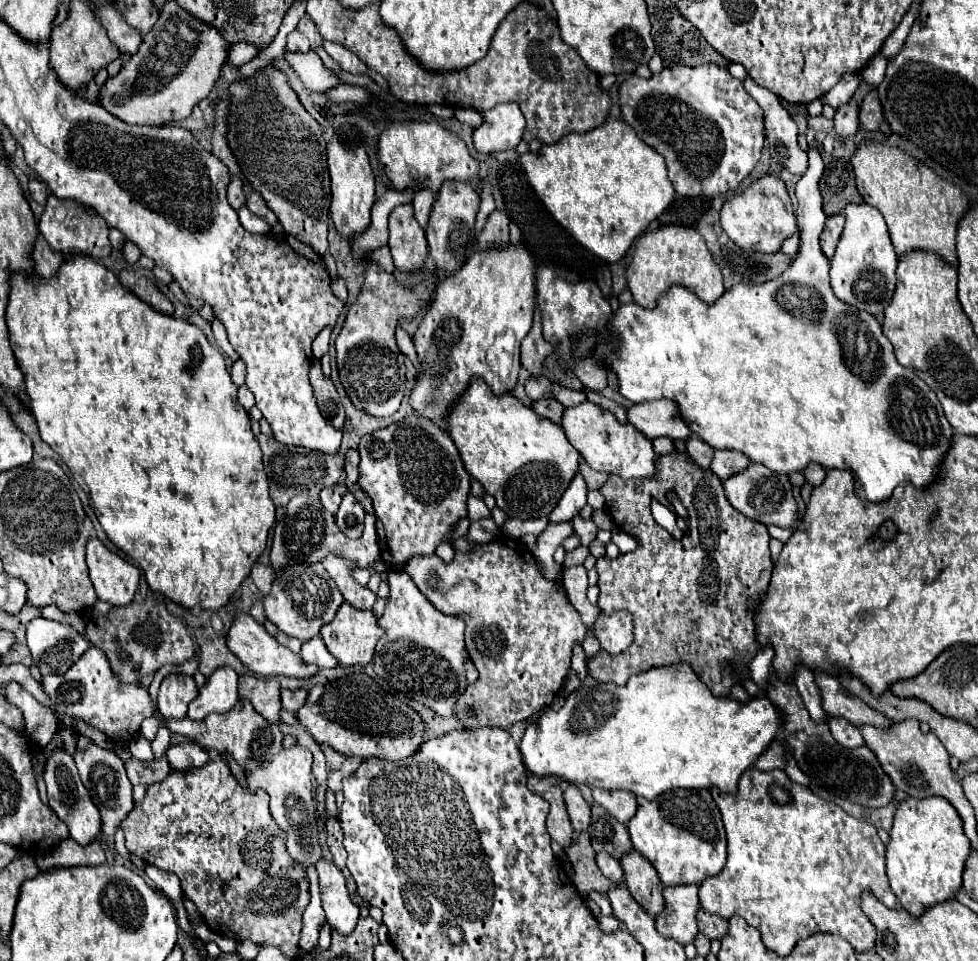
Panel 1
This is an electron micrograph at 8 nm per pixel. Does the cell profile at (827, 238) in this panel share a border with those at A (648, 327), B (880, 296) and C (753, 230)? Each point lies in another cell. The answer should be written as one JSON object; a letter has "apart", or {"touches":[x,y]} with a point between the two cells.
{"A":{"touches":[819,241]},"B":{"touches":[840,236]},"C":"apart"}

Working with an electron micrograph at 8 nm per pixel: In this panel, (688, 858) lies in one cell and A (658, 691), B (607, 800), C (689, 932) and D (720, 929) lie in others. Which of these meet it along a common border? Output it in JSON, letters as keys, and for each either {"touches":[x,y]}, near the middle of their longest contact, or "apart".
{"A":{"touches":[670,790]},"B":{"touches":[635,811]},"C":{"touches":[682,884]},"D":"apart"}

